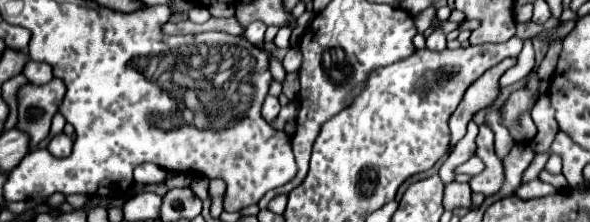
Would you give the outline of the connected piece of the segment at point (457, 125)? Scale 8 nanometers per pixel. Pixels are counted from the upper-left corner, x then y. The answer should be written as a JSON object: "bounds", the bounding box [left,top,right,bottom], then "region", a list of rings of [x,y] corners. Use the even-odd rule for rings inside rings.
{"bounds":[449,57,517,151],"region":[[[507,57],[503,59],[503,63],[491,67],[491,71],[487,71],[487,75],[483,75],[483,79],[477,79],[469,89],[467,95],[463,97],[463,103],[459,103],[459,107],[455,109],[455,113],[451,115],[449,127],[451,127],[451,139],[449,143],[449,151],[455,146],[455,143],[465,135],[467,125],[471,121],[471,117],[493,105],[493,101],[499,97],[501,87],[499,87],[499,79],[501,75],[513,67],[517,63],[517,57]]]}

